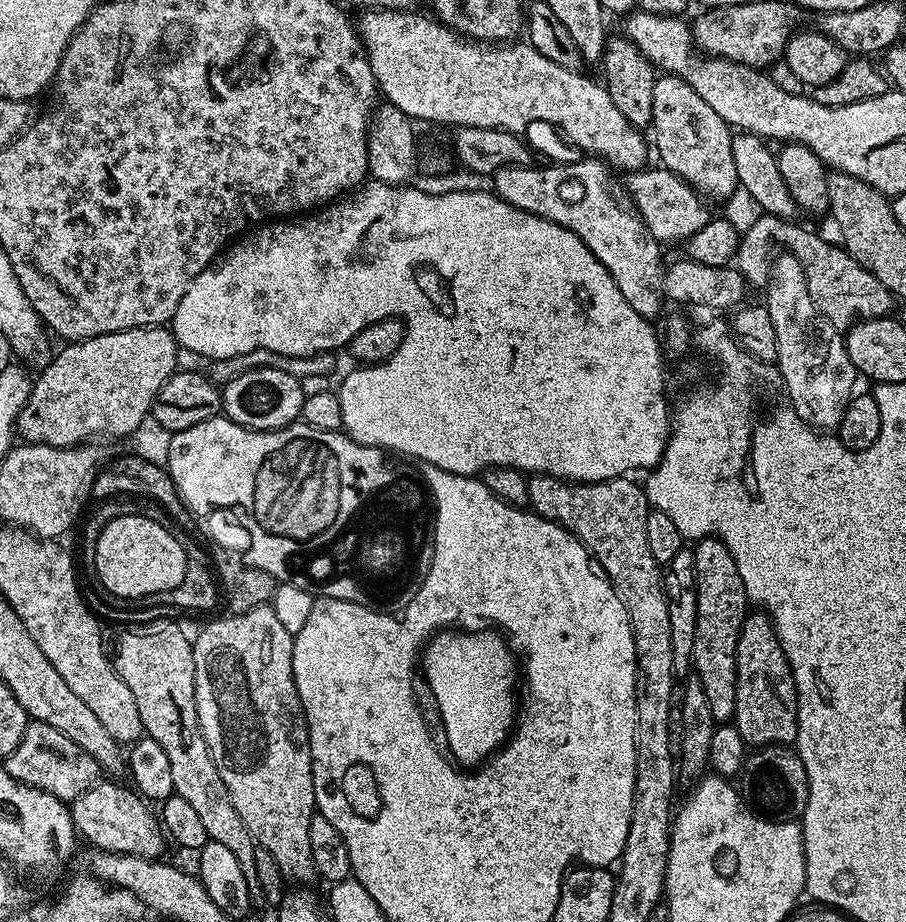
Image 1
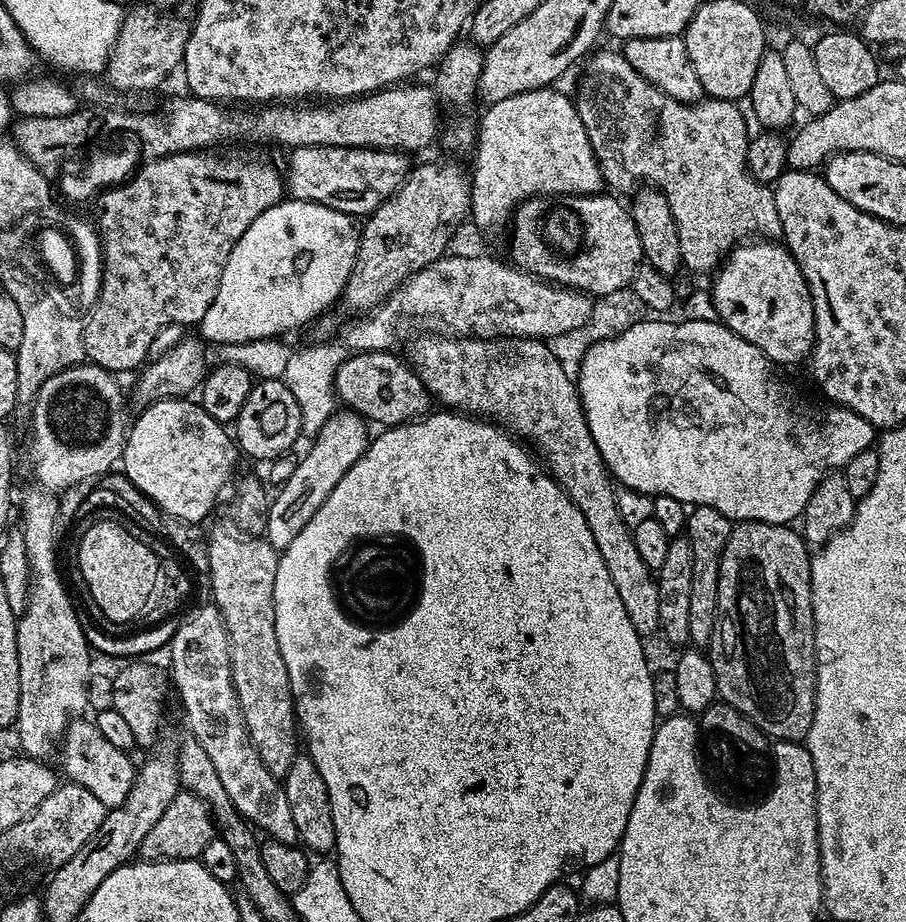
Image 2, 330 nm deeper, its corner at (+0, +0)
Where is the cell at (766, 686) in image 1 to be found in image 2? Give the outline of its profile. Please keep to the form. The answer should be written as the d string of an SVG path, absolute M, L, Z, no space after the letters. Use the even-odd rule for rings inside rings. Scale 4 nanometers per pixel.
M757 520L733 527L726 550L722 550L718 614L706 655L714 666L716 694L723 703L750 718L773 741L800 742L807 737L816 705L816 634L810 630L812 556L803 535L794 529L787 524L763 524Z

